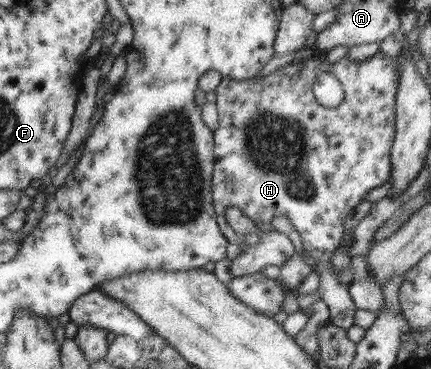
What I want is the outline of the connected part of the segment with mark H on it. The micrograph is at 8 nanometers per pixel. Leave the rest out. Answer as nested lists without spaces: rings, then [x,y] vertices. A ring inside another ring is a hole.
[[[376,53],[365,61],[354,61],[344,56],[339,61],[329,63],[327,60],[321,62],[319,56],[315,56],[311,59],[303,60],[301,72],[294,74],[293,76],[287,76],[283,74],[279,69],[275,72],[263,76],[263,78],[251,78],[248,80],[237,81],[230,77],[223,77],[219,82],[219,85],[215,89],[216,95],[216,107],[218,111],[218,126],[214,133],[214,148],[213,148],[213,179],[212,179],[212,191],[213,191],[213,209],[216,213],[216,220],[221,230],[221,234],[225,237],[225,240],[233,247],[233,250],[241,249],[249,245],[258,245],[261,242],[261,234],[271,232],[273,229],[271,221],[273,217],[285,215],[289,221],[293,224],[293,227],[299,232],[301,236],[301,242],[303,244],[304,251],[310,254],[310,256],[316,261],[315,272],[319,274],[320,286],[318,291],[320,298],[325,301],[330,309],[330,323],[333,326],[340,327],[341,329],[347,330],[353,325],[353,318],[355,317],[355,311],[357,308],[353,303],[352,297],[350,296],[349,290],[340,283],[338,279],[337,268],[330,262],[330,257],[340,247],[340,243],[343,240],[344,233],[344,222],[347,219],[347,215],[350,215],[355,209],[356,205],[359,205],[361,201],[365,199],[365,196],[372,190],[380,185],[383,185],[390,179],[391,175],[391,148],[395,137],[395,120],[396,120],[396,94],[398,91],[398,83],[400,82],[400,75],[397,72],[398,55],[396,57],[385,57],[382,53]],[[321,72],[329,72],[336,75],[336,78],[341,82],[342,89],[344,92],[343,102],[338,107],[324,107],[317,102],[317,99],[313,94],[313,82],[315,81],[316,75]],[[227,207],[237,207],[244,215],[249,217],[260,234],[251,233],[248,235],[241,235],[235,233],[233,228],[229,226],[227,220],[225,220],[225,209]]]

